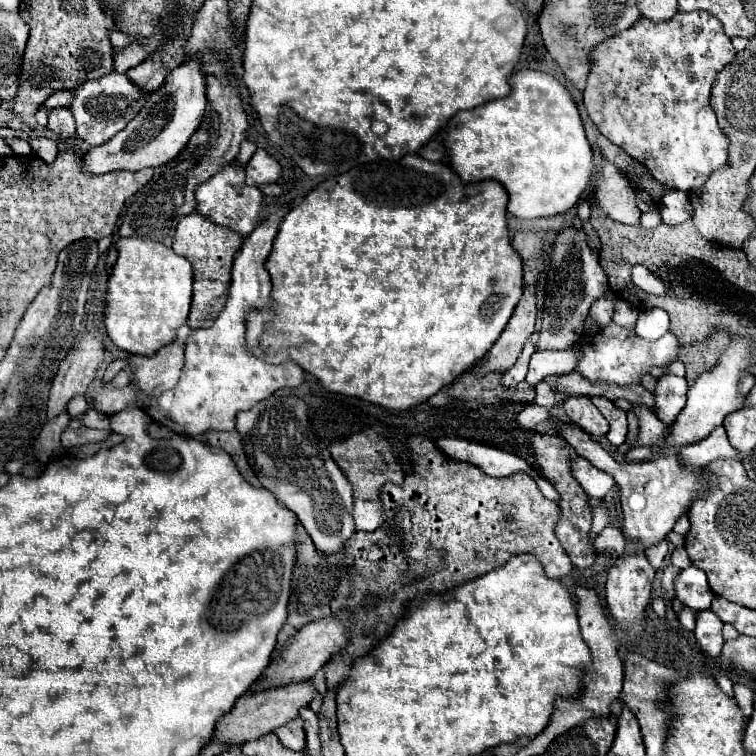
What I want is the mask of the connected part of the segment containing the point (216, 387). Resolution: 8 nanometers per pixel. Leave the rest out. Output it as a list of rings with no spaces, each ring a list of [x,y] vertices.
[[[277,205],[277,209],[273,213],[269,213],[243,241],[239,253],[235,255],[235,261],[233,261],[233,279],[231,279],[231,293],[229,293],[229,299],[227,299],[227,305],[225,309],[219,313],[219,317],[215,319],[213,327],[209,329],[195,329],[191,335],[189,335],[189,341],[187,341],[187,349],[185,349],[185,367],[183,367],[183,373],[181,373],[181,379],[179,383],[165,391],[161,397],[147,397],[147,395],[139,395],[135,401],[135,387],[133,385],[127,385],[123,389],[111,389],[109,383],[101,383],[97,381],[99,385],[95,387],[95,393],[93,393],[93,407],[99,411],[99,413],[105,413],[105,415],[115,415],[119,411],[123,411],[127,407],[127,403],[137,403],[141,405],[151,417],[153,421],[169,427],[171,431],[179,433],[179,435],[187,435],[187,437],[197,437],[197,435],[203,435],[205,431],[209,429],[215,429],[215,431],[233,431],[235,429],[235,415],[239,411],[247,411],[251,409],[253,405],[257,405],[259,401],[267,399],[271,393],[275,393],[277,389],[281,387],[299,387],[303,383],[303,369],[295,363],[279,363],[279,365],[271,365],[271,363],[265,363],[263,359],[247,353],[243,349],[245,345],[245,315],[247,315],[247,309],[267,309],[271,305],[271,277],[265,269],[265,261],[271,253],[271,245],[273,245],[273,239],[279,231],[279,221],[283,219],[283,215],[289,211],[289,205]]]

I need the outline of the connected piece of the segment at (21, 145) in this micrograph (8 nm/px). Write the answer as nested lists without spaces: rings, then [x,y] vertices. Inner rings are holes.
[[[5,137],[5,141],[7,141],[9,147],[11,147],[15,153],[19,153],[19,155],[27,155],[27,153],[31,153],[29,143],[27,143],[25,139],[21,139],[21,137]]]

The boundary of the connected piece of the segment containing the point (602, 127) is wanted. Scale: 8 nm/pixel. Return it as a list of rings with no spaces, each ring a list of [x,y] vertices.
[[[677,13],[673,19],[663,23],[651,23],[641,17],[627,31],[601,43],[591,57],[593,67],[583,91],[583,103],[591,121],[609,141],[643,163],[659,183],[669,189],[691,191],[701,187],[713,171],[719,171],[725,165],[729,139],[717,125],[709,93],[717,73],[733,61],[735,49],[711,13]]]

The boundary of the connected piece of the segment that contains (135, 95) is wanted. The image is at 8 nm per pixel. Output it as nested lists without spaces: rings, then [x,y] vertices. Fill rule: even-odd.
[[[105,75],[103,79],[91,79],[91,83],[79,83],[75,91],[71,91],[71,103],[67,109],[73,113],[77,135],[89,145],[103,145],[107,139],[117,135],[147,103],[147,93],[141,93],[127,75]]]

